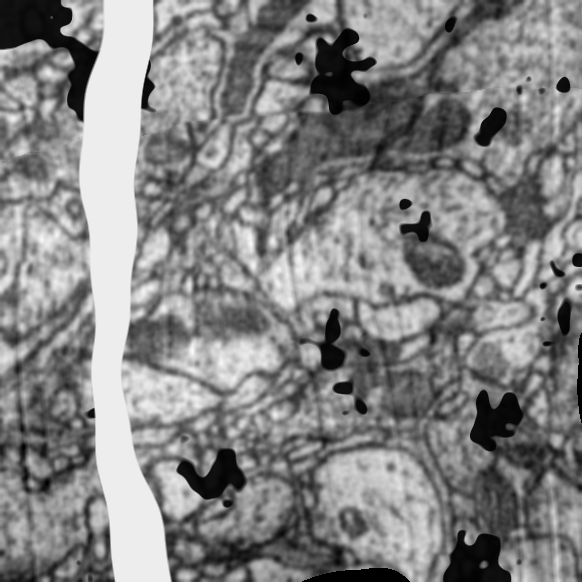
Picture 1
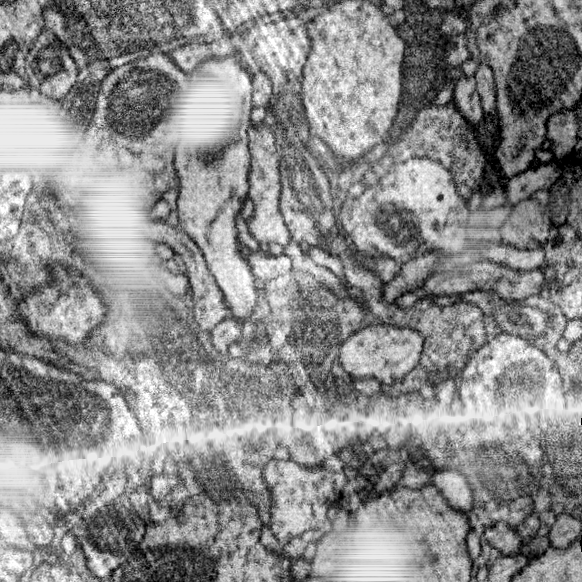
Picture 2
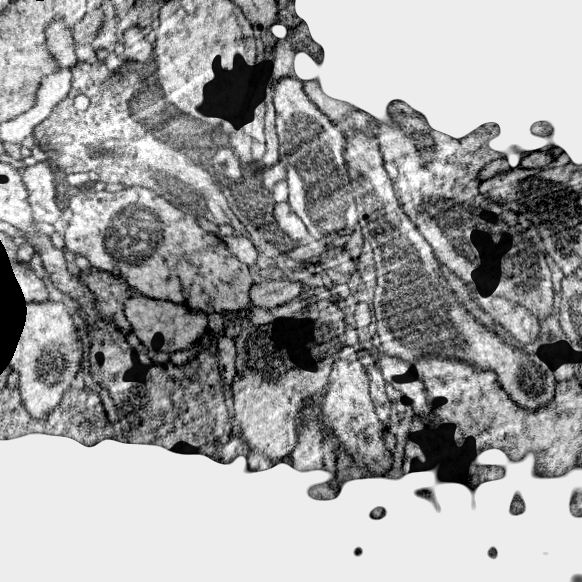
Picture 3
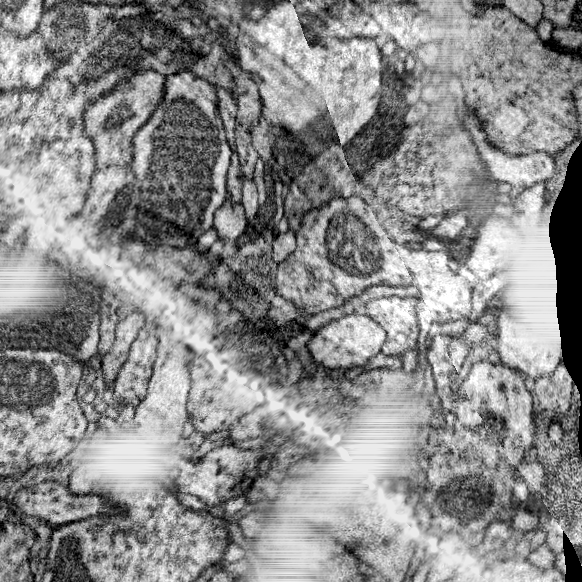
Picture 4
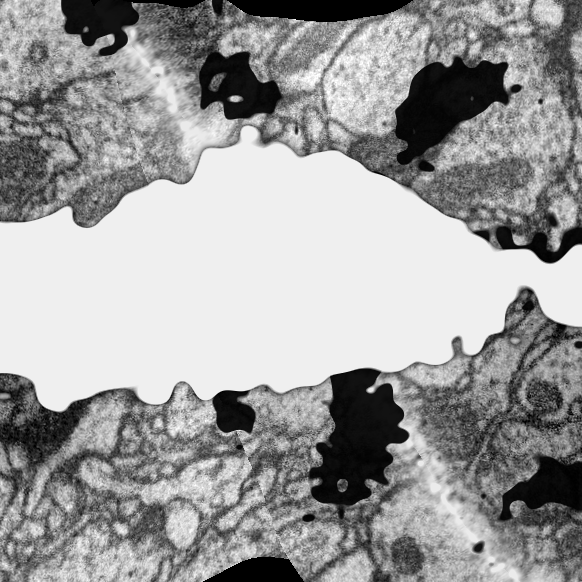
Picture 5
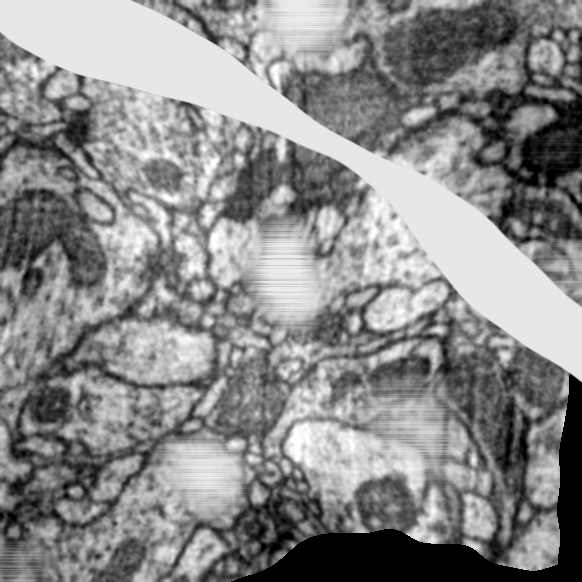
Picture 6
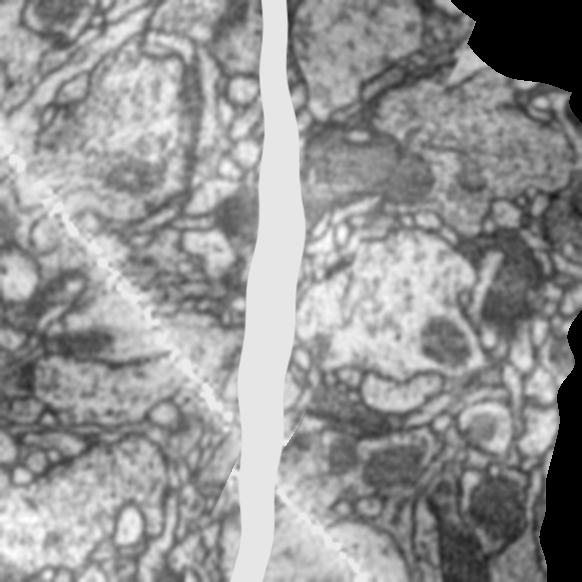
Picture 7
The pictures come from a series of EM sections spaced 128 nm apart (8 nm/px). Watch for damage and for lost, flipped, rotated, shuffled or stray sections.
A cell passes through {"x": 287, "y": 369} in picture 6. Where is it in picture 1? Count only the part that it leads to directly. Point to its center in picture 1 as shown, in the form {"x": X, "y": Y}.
{"x": 252, "y": 388}

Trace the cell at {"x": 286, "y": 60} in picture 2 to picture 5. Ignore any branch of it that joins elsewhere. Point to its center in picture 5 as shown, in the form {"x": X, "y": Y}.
{"x": 148, "y": 157}

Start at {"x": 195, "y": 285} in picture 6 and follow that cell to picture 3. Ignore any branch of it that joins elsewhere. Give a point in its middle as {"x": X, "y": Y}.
{"x": 269, "y": 295}

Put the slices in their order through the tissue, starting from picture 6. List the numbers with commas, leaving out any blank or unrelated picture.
6, 7, 1, 5, 3, 4, 2

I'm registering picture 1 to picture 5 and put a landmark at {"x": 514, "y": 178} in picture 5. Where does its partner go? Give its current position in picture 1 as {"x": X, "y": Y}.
{"x": 507, "y": 139}

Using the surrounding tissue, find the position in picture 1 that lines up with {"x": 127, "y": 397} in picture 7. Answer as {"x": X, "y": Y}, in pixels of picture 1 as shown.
{"x": 160, "y": 401}

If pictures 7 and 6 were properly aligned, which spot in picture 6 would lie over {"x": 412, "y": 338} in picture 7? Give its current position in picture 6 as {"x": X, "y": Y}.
{"x": 410, "y": 258}

